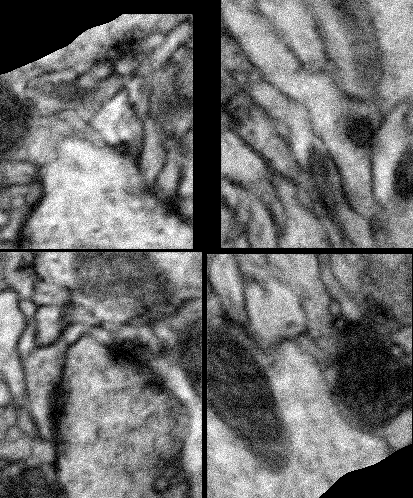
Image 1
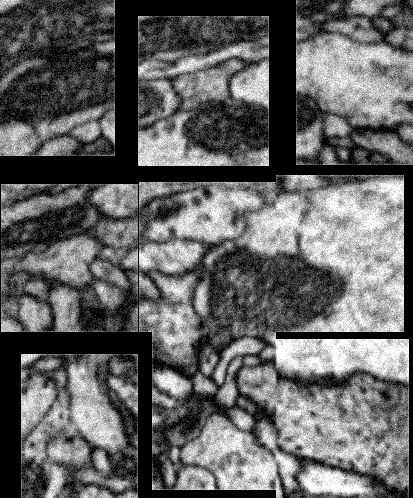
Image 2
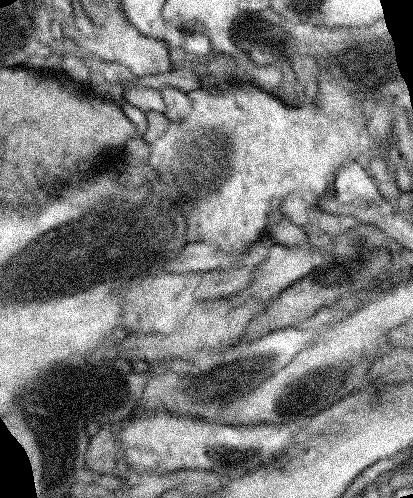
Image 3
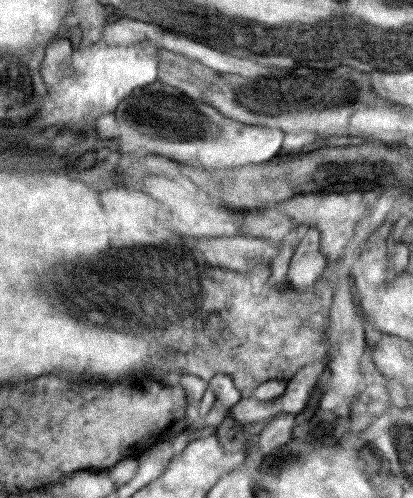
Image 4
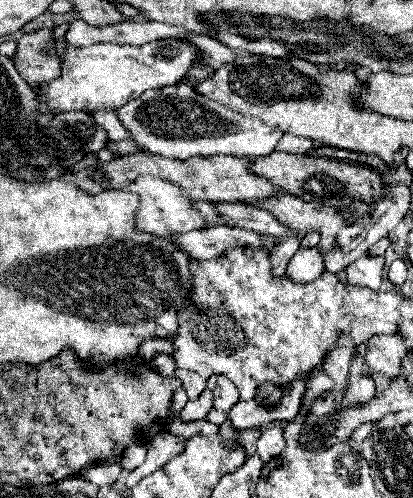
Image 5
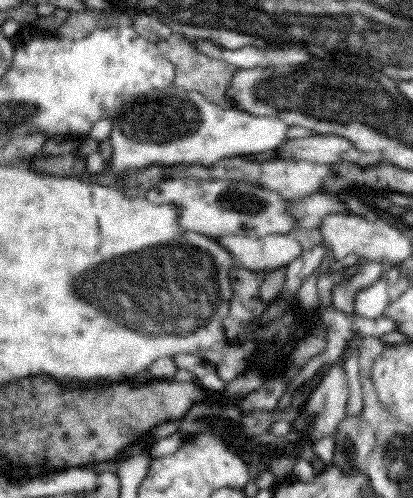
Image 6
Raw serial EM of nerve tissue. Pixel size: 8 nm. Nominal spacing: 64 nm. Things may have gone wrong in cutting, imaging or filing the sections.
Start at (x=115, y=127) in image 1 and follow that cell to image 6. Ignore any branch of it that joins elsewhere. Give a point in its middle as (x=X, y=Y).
(x=370, y=305)

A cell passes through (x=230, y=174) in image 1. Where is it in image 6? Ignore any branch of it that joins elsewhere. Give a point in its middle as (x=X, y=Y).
(x=380, y=243)

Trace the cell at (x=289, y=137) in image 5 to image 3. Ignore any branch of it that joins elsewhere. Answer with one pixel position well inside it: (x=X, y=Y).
(x=318, y=319)

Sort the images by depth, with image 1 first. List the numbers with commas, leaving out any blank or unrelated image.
1, 3, 5, 4, 2, 6

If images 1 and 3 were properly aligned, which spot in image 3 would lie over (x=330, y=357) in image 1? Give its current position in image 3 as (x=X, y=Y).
(x=94, y=359)

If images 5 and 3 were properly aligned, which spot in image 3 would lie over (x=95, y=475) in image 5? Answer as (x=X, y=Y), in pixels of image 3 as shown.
(x=39, y=59)

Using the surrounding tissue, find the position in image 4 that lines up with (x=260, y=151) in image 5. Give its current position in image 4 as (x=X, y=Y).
(x=262, y=158)

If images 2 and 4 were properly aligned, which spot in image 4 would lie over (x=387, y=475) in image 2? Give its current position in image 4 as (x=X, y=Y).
(x=28, y=473)

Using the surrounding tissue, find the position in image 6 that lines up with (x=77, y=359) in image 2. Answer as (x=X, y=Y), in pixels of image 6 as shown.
(x=352, y=334)

